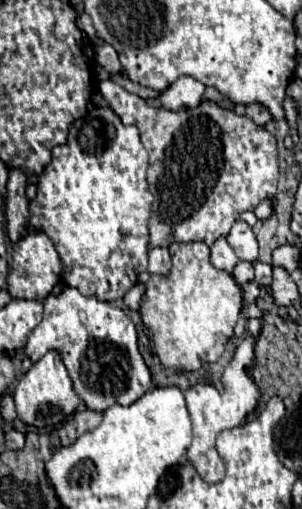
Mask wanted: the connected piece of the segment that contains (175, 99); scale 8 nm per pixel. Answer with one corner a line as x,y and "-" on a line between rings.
179,77
159,93
159,99
161,99
161,105
169,111
183,111
183,109
197,107
201,103
203,91
205,91
205,85
199,83
197,79

